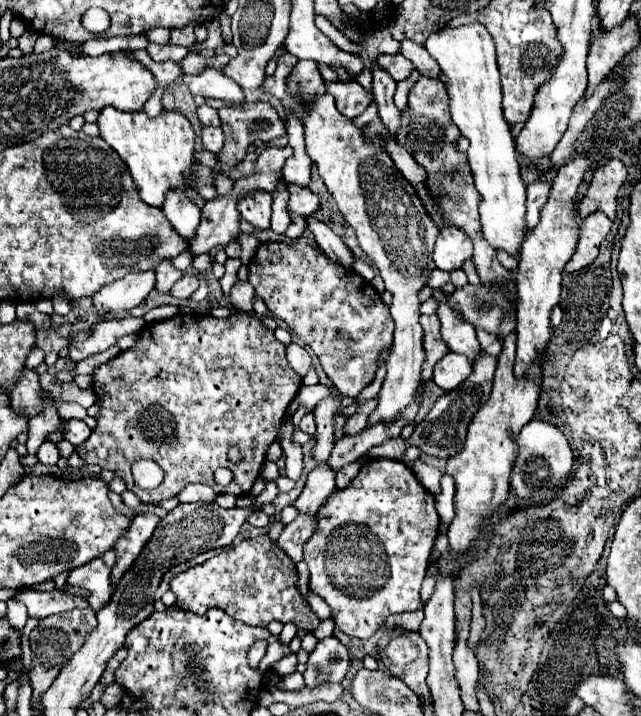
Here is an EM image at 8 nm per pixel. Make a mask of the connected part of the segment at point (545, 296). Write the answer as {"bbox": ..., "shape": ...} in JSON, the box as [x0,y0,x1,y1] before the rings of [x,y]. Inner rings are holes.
{"bbox":[515,153,589,375],"shape":[[[575,153],[569,163],[565,163],[557,177],[551,183],[551,195],[547,203],[541,209],[541,221],[539,225],[527,233],[523,245],[521,245],[521,259],[519,267],[515,271],[517,291],[519,291],[519,303],[517,303],[517,361],[515,361],[515,375],[523,375],[529,365],[535,361],[537,353],[545,349],[549,343],[549,331],[551,321],[549,313],[557,305],[561,295],[561,273],[567,261],[577,251],[577,239],[579,239],[579,201],[577,191],[583,183],[583,177],[589,169],[589,157],[587,153]]]}

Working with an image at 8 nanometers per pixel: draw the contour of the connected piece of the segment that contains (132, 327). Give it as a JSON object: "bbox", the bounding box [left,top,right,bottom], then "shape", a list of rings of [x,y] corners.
{"bbox":[69,317,145,361],"shape":[[[135,317],[97,321],[91,325],[91,335],[87,341],[69,345],[69,357],[73,361],[81,361],[83,357],[87,357],[95,351],[105,351],[109,345],[115,345],[115,341],[119,337],[123,337],[127,333],[137,333],[137,331],[141,331],[141,327],[145,327],[145,321],[135,319]]]}

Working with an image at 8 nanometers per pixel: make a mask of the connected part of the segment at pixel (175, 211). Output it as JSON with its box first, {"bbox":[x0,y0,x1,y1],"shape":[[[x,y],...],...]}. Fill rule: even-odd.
{"bbox":[163,191,201,243],"shape":[[[173,191],[173,195],[169,195],[169,199],[165,199],[163,213],[169,219],[169,223],[173,225],[173,229],[179,233],[179,237],[183,237],[187,243],[191,243],[195,239],[201,209],[193,207],[193,203],[189,203],[189,199],[185,199],[185,195],[177,195],[177,191]]]}

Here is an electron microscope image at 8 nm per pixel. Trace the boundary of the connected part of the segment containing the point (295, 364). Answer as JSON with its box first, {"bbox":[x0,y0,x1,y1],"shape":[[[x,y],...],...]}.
{"bbox":[287,343,311,377],"shape":[[[295,343],[287,347],[287,361],[289,361],[289,365],[291,365],[301,377],[311,369],[311,357],[309,357],[309,353],[307,353],[303,347],[295,345]]]}

